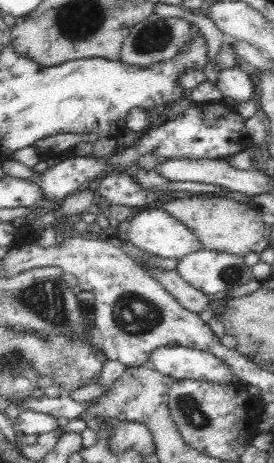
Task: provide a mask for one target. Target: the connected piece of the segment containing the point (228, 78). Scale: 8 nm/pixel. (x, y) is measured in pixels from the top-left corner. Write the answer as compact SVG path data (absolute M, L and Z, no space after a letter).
M233 67L220 70L217 82L214 83L227 98L233 98L236 102L245 102L253 98L255 87L244 67Z

